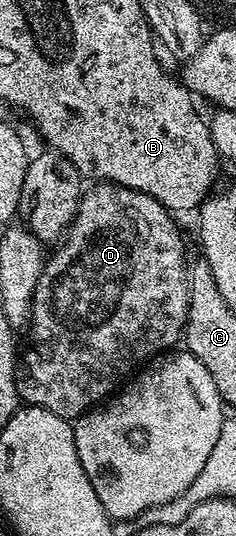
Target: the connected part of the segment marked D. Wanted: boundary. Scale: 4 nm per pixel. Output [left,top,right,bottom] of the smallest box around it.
[16,181,190,421]

